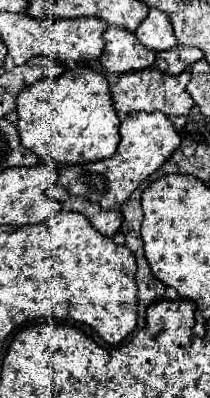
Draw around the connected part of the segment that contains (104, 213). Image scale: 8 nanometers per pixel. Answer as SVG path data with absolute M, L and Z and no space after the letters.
M100 210L94 216L90 216L92 226L100 230L104 236L114 236L122 224L122 214L118 210Z

